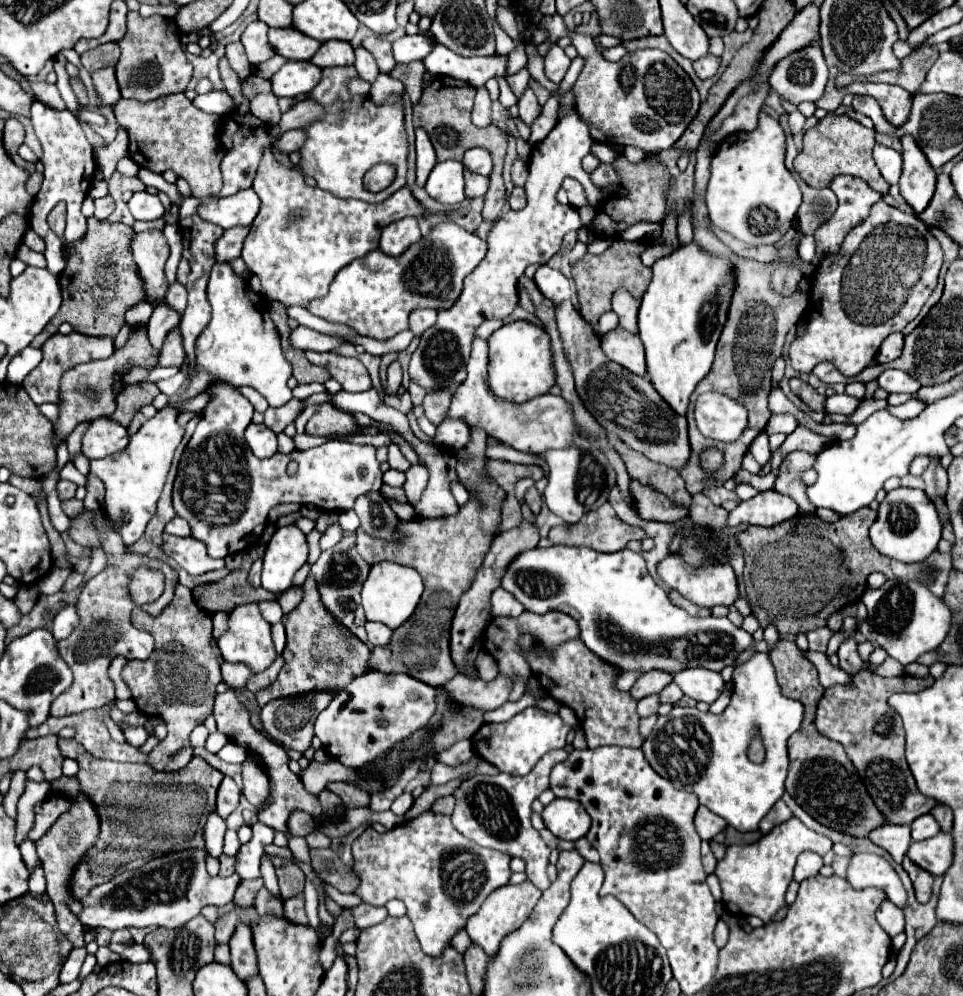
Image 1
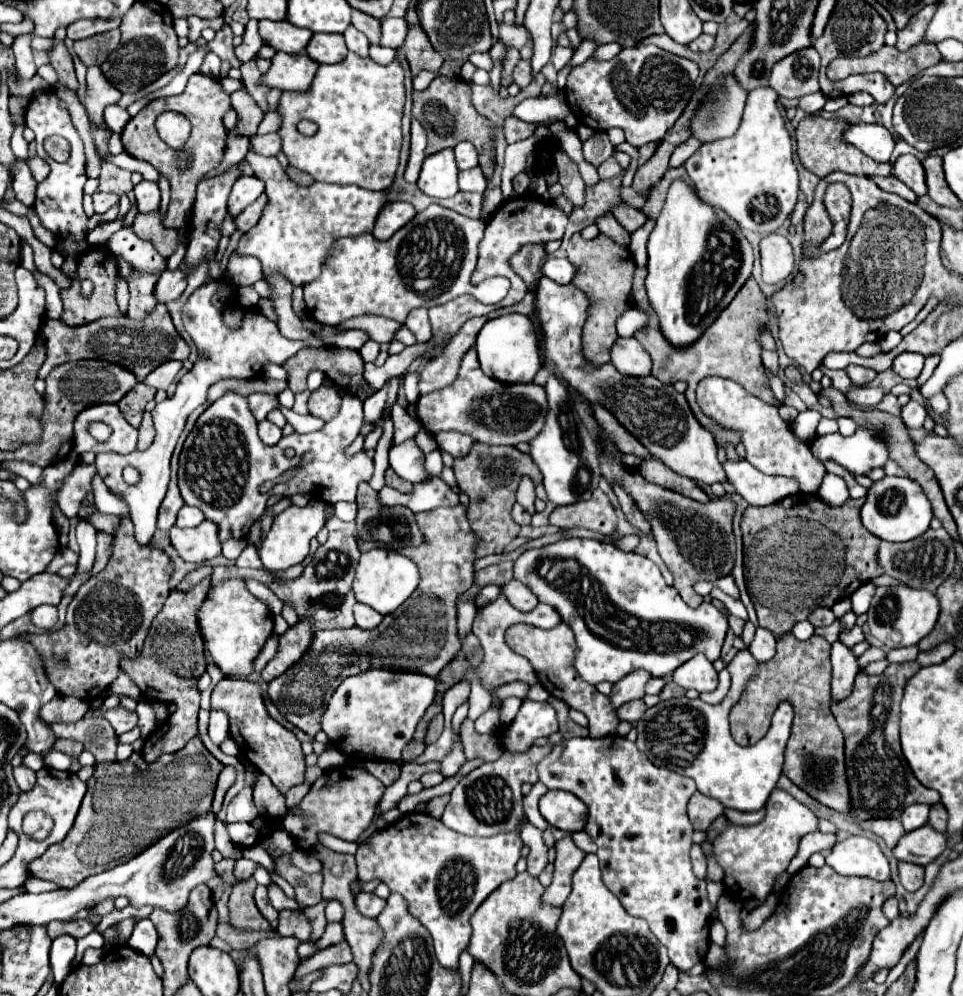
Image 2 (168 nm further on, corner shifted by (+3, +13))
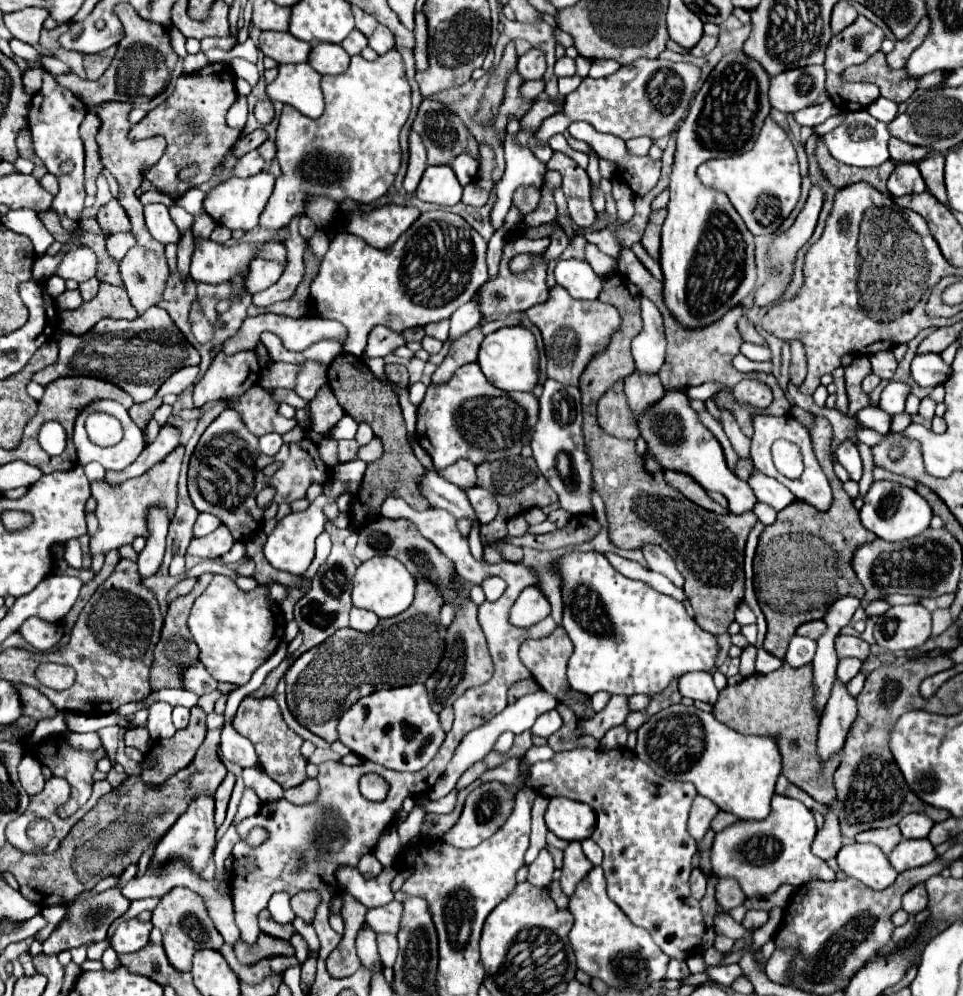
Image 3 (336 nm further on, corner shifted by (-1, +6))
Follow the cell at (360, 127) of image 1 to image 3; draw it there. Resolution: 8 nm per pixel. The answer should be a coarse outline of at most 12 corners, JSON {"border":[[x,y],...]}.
{"border":[[396,48],[322,76],[324,114],[284,106],[284,228],[326,196],[368,204],[400,168],[410,86]]}

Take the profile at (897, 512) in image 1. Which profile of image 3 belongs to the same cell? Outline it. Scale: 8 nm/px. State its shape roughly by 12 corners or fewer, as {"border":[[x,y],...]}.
{"border":[[874,480],[864,528],[886,542],[922,534],[932,510],[916,490]]}

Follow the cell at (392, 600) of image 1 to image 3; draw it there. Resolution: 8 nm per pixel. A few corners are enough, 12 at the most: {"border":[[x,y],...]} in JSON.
{"border":[[392,556],[356,568],[352,604],[378,618],[412,604],[416,580]]}

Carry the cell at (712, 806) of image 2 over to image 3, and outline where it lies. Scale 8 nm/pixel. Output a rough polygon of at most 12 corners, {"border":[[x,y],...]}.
{"border":[[696,796],[690,808],[688,832],[700,842],[718,806]]}

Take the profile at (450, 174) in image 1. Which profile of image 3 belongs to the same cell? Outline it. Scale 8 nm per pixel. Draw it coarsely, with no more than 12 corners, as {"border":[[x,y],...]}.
{"border":[[428,166],[414,194],[454,206],[462,186],[450,166]]}

